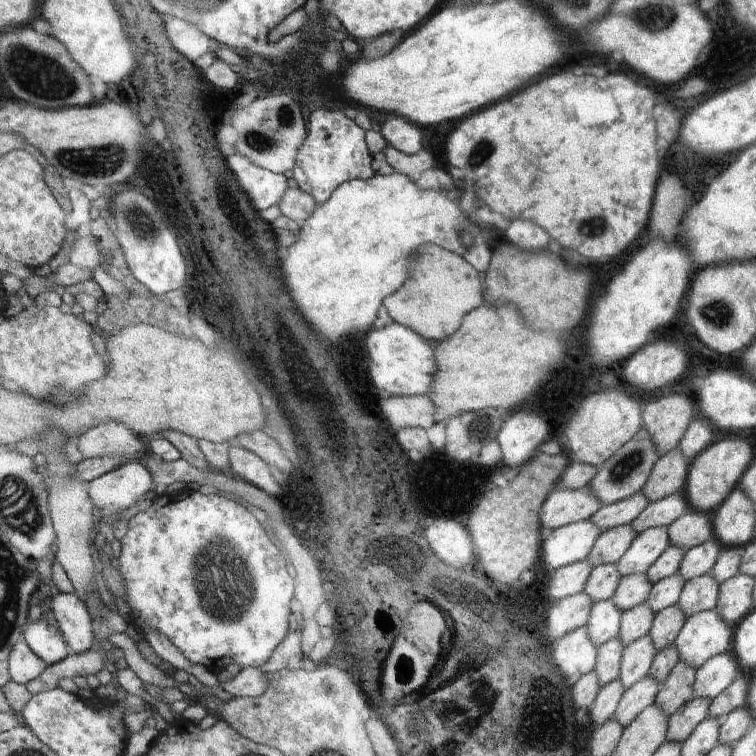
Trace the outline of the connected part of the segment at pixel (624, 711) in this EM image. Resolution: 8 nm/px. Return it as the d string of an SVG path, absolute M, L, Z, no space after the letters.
M646 675L642 680L636 682L632 688L625 690L615 712L616 722L622 728L632 724L642 710L646 710L654 704L658 690L660 690L660 684L661 682L658 682L656 678Z

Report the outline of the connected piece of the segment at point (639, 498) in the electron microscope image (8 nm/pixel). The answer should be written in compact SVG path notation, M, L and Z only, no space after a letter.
M636 493L630 498L605 504L589 519L600 532L616 528L617 526L630 525L632 520L638 516L649 505L645 494Z

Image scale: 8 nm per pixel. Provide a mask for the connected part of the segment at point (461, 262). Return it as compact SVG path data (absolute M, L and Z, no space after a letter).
M428 244L414 256L418 256L418 262L412 270L412 278L400 292L385 300L385 306L396 322L414 328L431 342L445 341L462 328L466 316L485 305L480 271L466 258L436 244Z

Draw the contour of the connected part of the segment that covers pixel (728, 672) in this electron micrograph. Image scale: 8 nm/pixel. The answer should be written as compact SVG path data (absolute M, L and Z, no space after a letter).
M731 651L712 656L706 664L696 671L694 696L714 700L723 690L730 686L734 679L740 678L741 668Z

